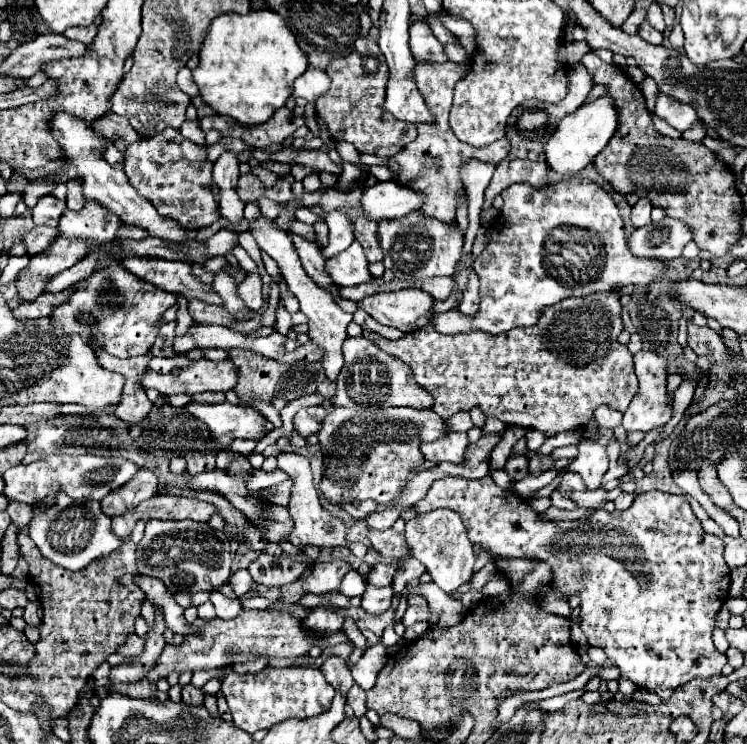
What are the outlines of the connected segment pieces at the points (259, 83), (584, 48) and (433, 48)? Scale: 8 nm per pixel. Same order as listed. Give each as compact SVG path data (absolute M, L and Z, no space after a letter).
M270 9L252 11L250 15L222 13L218 15L202 43L200 65L192 73L194 83L200 89L202 99L218 113L236 119L242 125L260 125L266 123L276 109L280 109L294 91L294 79L308 69L308 55L300 49L294 33L288 31L282 15L274 15Z
M576 41L576 43L564 43L560 47L560 59L562 63L570 65L570 63L578 63L582 59L584 53L590 51L590 45L584 41Z
M410 23L410 49L416 61L432 61L432 63L446 61L442 43L432 35L428 23Z

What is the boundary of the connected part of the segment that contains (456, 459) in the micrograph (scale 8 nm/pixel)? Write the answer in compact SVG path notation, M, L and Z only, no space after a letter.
M448 433L442 439L436 439L432 443L422 443L422 453L426 461L438 465L442 461L450 463L464 463L464 453L468 449L468 433Z

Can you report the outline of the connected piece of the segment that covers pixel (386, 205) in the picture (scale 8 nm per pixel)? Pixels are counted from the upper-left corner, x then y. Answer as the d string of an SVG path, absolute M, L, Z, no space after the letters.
M394 181L376 183L374 187L364 189L362 195L362 209L374 221L402 217L418 207L422 207L422 197L416 191L410 191L410 187L402 187Z

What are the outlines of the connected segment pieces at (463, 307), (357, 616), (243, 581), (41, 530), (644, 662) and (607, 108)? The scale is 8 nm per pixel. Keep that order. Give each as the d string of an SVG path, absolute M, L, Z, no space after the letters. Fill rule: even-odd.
M470 269L468 275L468 285L464 289L464 297L460 303L460 311L466 315L476 315L478 311L478 303L480 303L480 293L478 293L478 275L474 269Z
M350 607L350 609L340 609L340 615L346 617L350 615L358 629L364 633L364 637L368 639L370 645L378 645L382 641L382 633L388 625L394 623L394 615L396 615L396 609L390 607L390 611L384 611L382 615L366 615L366 611L362 611L362 607Z
M247 569L239 570L230 576L229 585L232 585L237 596L242 595L246 593L246 589L252 587L252 577Z
M58 491L56 503L52 503L50 507L32 507L32 513L34 515L28 525L30 539L36 543L44 557L64 569L78 571L90 565L94 559L110 555L112 549L122 545L122 541L118 541L112 533L110 517L102 513L100 503L94 499L78 501L70 499L64 491Z
M486 475L486 477L482 477L482 479L464 479L464 477L442 477L442 479L436 479L436 481L432 483L432 487L428 489L428 495L426 495L422 501L418 501L414 509L416 509L416 513L428 513L428 511L434 511L434 509L440 509L440 507L458 511L460 517L464 519L466 529L468 529L468 539L470 539L470 543L472 543L472 545L478 545L478 547L486 547L486 549L490 551L492 559L496 559L496 555L498 555L498 557L536 557L536 559L540 559L540 561L550 563L552 569L554 569L554 579L552 579L552 583L554 583L562 593L566 591L566 593L570 595L570 589L576 589L576 595L580 597L580 603L592 603L590 609L584 609L584 607L582 607L582 611L580 611L580 613L582 613L582 615L580 615L580 617L582 617L582 631L586 633L590 645L602 647L604 653L608 655L608 659L610 659L614 665L620 667L620 675L622 675L622 677L634 681L636 685L646 685L646 687L648 687L652 693L656 693L658 697L668 699L668 697L672 695L672 691L674 691L678 685L684 685L684 683L688 683L688 681L692 681L692 679L696 679L696 677L698 677L698 679L712 679L712 677L722 675L722 667L724 667L728 661L726 661L726 655L720 653L720 651L714 647L714 643L712 643L712 631L714 631L716 613L720 611L722 603L724 603L726 597L728 597L728 589L730 589L730 567L726 565L724 555L722 555L722 539L716 537L716 535L710 535L710 533L706 533L706 531L702 529L698 517L692 513L690 505L684 501L684 497L680 497L680 495L668 495L668 493L662 493L662 491L648 491L648 493L636 497L634 503L630 505L630 509L626 509L626 511L612 511L612 513L608 513L608 511L600 509L600 511L596 511L590 519L578 519L578 521L544 521L544 519L538 519L538 515L528 507L528 503L526 503L522 497L518 497L518 495L512 493L512 491L500 489L498 485L494 485L492 477ZM628 545L634 545L634 547L642 553L644 559L628 559ZM630 617L632 617L632 631L614 631L614 629L610 629L610 627L618 625L618 621L630 619Z
M602 95L594 101L584 103L578 111L574 111L574 115L562 119L558 129L546 143L546 161L550 169L562 173L564 177L576 175L580 169L592 163L594 157L606 147L606 143L614 135L614 129L618 129L618 109L610 95Z

